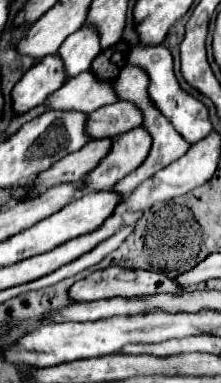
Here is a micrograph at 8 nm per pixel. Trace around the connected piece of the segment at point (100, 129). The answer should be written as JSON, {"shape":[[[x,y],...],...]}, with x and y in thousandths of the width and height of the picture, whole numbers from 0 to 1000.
{"shape":[[[538,264],[493,279],[457,279],[403,300],[394,342],[421,363],[529,358],[638,326],[638,290],[584,264]]]}

